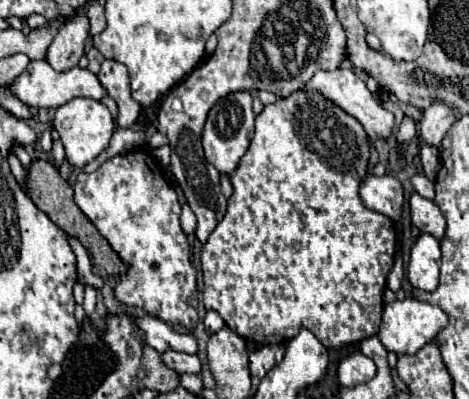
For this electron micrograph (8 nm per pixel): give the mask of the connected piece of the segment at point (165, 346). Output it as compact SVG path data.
M137 318L137 326L145 332L147 344L157 352L177 350L185 354L197 354L197 338L191 332L177 332L167 322L159 318Z

